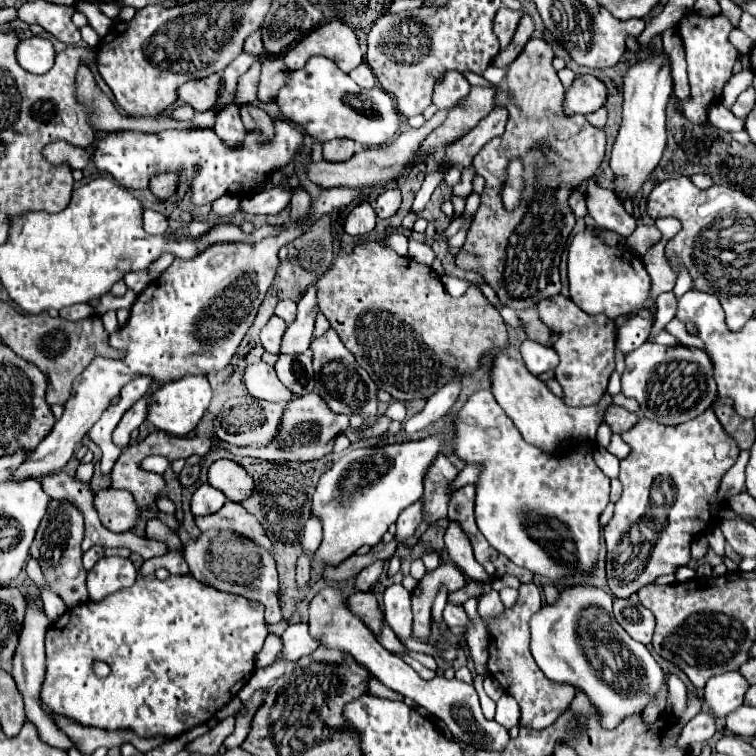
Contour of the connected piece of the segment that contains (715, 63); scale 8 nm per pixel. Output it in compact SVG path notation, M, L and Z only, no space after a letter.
M689 12L687 16L683 16L679 20L677 30L681 34L681 40L683 40L683 46L685 46L685 54L687 54L687 72L689 72L689 82L691 82L691 94L689 94L687 100L679 100L675 104L675 108L685 120L689 120L693 124L699 124L699 122L707 120L709 106L713 102L721 100L723 86L727 84L727 80L733 74L737 48L727 38L729 32L733 30L733 26L721 14L713 16L713 18L701 18L695 12Z

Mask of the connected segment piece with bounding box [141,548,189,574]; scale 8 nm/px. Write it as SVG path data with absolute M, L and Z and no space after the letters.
M175 548L167 554L167 556L161 556L161 558L151 558L147 560L143 566L141 566L141 572L147 572L147 574L153 574L157 568L165 568L169 574L187 574L189 568L187 568L187 562L183 560L181 552L177 552Z

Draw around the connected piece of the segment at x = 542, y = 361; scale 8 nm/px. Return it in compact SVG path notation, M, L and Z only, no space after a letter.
M525 340L521 344L521 356L523 356L527 370L535 376L539 376L547 370L555 370L559 364L559 356L553 348L543 346L539 342L533 342L533 340Z

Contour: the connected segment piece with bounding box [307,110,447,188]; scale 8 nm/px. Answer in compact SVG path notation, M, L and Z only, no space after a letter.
M437 110L437 114L431 120L427 120L421 128L417 128L417 130L407 128L393 142L383 144L379 148L365 148L345 162L325 162L325 160L311 162L307 166L307 178L313 184L317 184L319 188L331 188L331 186L357 186L357 188L361 188L367 184L389 184L391 176L395 176L395 172L399 172L399 168L403 168L403 160L407 160L407 156L413 156L415 148L419 148L419 140L425 140L425 136L435 126L439 126L445 120L445 116L447 116L447 110Z

